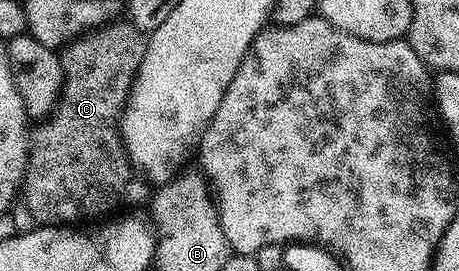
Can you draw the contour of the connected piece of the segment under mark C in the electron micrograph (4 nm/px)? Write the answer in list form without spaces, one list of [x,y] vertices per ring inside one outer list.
[[[113,20],[74,38],[63,47],[60,63],[64,69],[64,88],[60,101],[51,116],[35,123],[30,134],[28,167],[24,173],[22,202],[24,198],[37,223],[45,226],[80,224],[83,218],[96,220],[116,212],[111,210],[119,206],[128,206],[139,198],[149,197],[149,183],[142,180],[136,167],[129,162],[118,125],[118,119],[128,105],[128,93],[132,91],[136,73],[144,59],[145,45],[145,31],[133,22]]]

